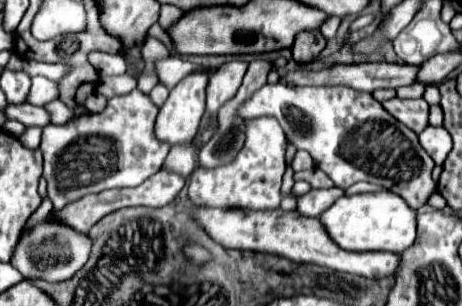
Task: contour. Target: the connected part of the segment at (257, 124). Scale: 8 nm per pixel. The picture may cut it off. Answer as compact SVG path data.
M255 118L247 120L247 140L243 150L229 166L203 170L197 168L189 198L195 206L223 208L223 210L277 210L281 204L281 178L285 172L285 148L287 138L275 118Z

